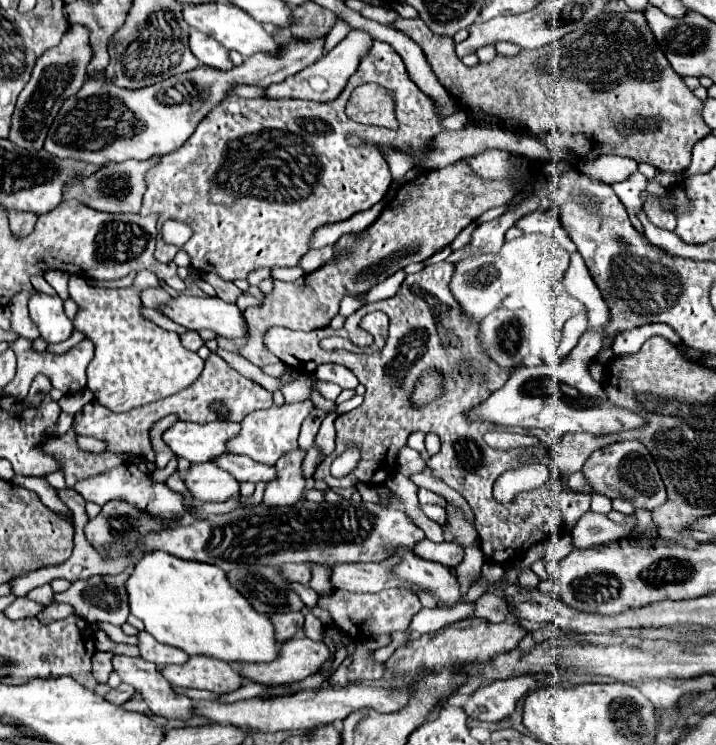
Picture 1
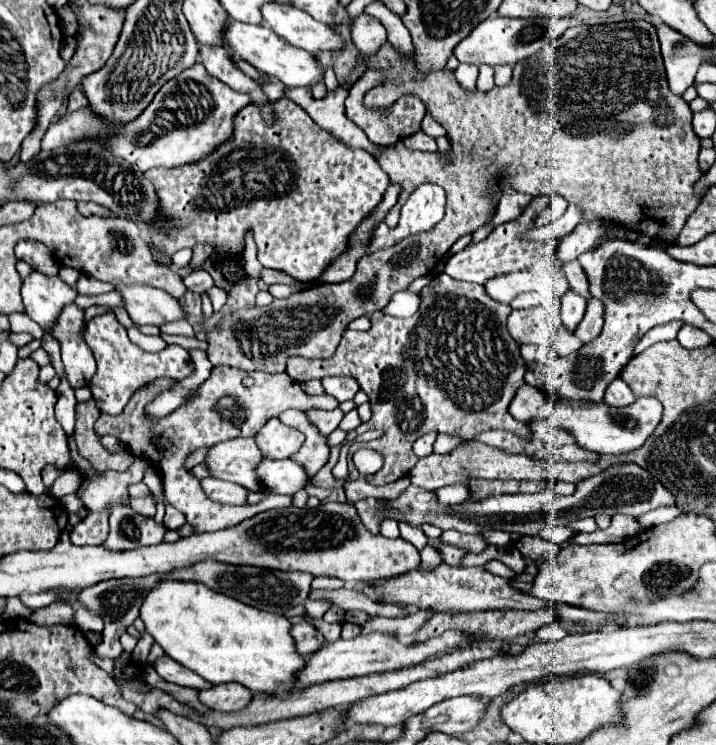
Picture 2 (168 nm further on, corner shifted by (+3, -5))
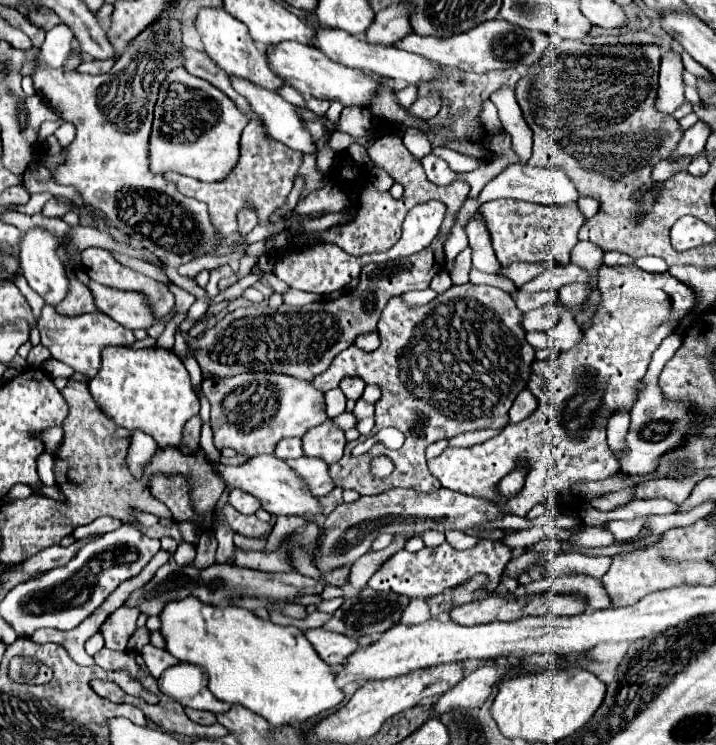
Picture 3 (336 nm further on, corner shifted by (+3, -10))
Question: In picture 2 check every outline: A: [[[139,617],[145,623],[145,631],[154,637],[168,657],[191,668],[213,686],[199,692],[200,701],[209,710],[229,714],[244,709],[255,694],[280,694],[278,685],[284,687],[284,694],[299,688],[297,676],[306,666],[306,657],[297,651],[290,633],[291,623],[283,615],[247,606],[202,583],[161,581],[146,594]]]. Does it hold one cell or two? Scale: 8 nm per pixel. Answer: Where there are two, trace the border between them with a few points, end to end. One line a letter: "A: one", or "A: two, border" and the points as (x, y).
A: two, border (213, 686), (226, 682), (238, 682), (253, 695)

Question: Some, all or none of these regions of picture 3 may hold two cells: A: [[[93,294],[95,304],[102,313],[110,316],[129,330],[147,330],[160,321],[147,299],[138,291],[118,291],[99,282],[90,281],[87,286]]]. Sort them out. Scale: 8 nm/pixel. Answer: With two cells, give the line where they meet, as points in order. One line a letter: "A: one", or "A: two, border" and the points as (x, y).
A: one

